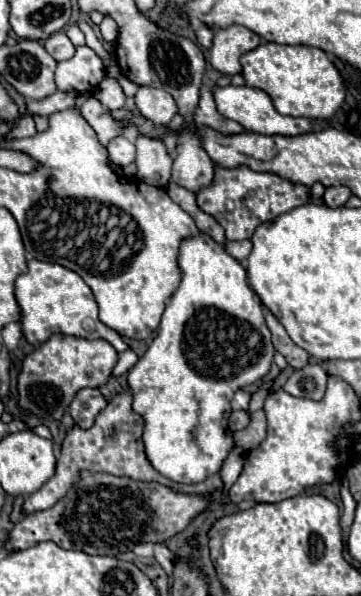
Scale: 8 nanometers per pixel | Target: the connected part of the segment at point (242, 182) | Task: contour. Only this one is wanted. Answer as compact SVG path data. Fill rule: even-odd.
M215 166L213 184L197 194L197 204L203 212L215 216L215 220L225 228L227 240L251 238L257 226L275 220L279 214L303 206L309 202L309 188L301 184L291 184L285 178L267 172L253 172L251 168L219 168Z

